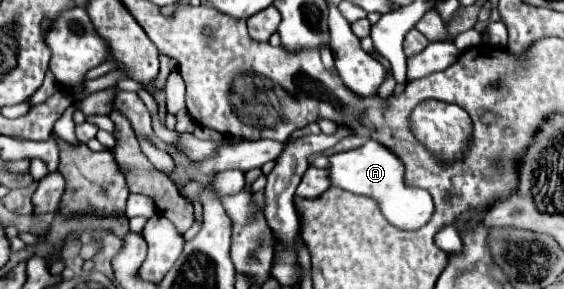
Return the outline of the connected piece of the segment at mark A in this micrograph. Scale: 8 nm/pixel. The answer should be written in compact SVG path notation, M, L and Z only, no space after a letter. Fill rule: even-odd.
M370 139L358 149L330 155L328 161L330 161L328 177L330 177L332 187L350 189L356 194L369 196L376 200L381 212L392 225L402 230L417 230L426 221L430 221L434 213L430 193L421 188L406 187L402 183L402 175L404 175L402 161L394 157L394 153L388 151L386 147L380 147L380 143Z

